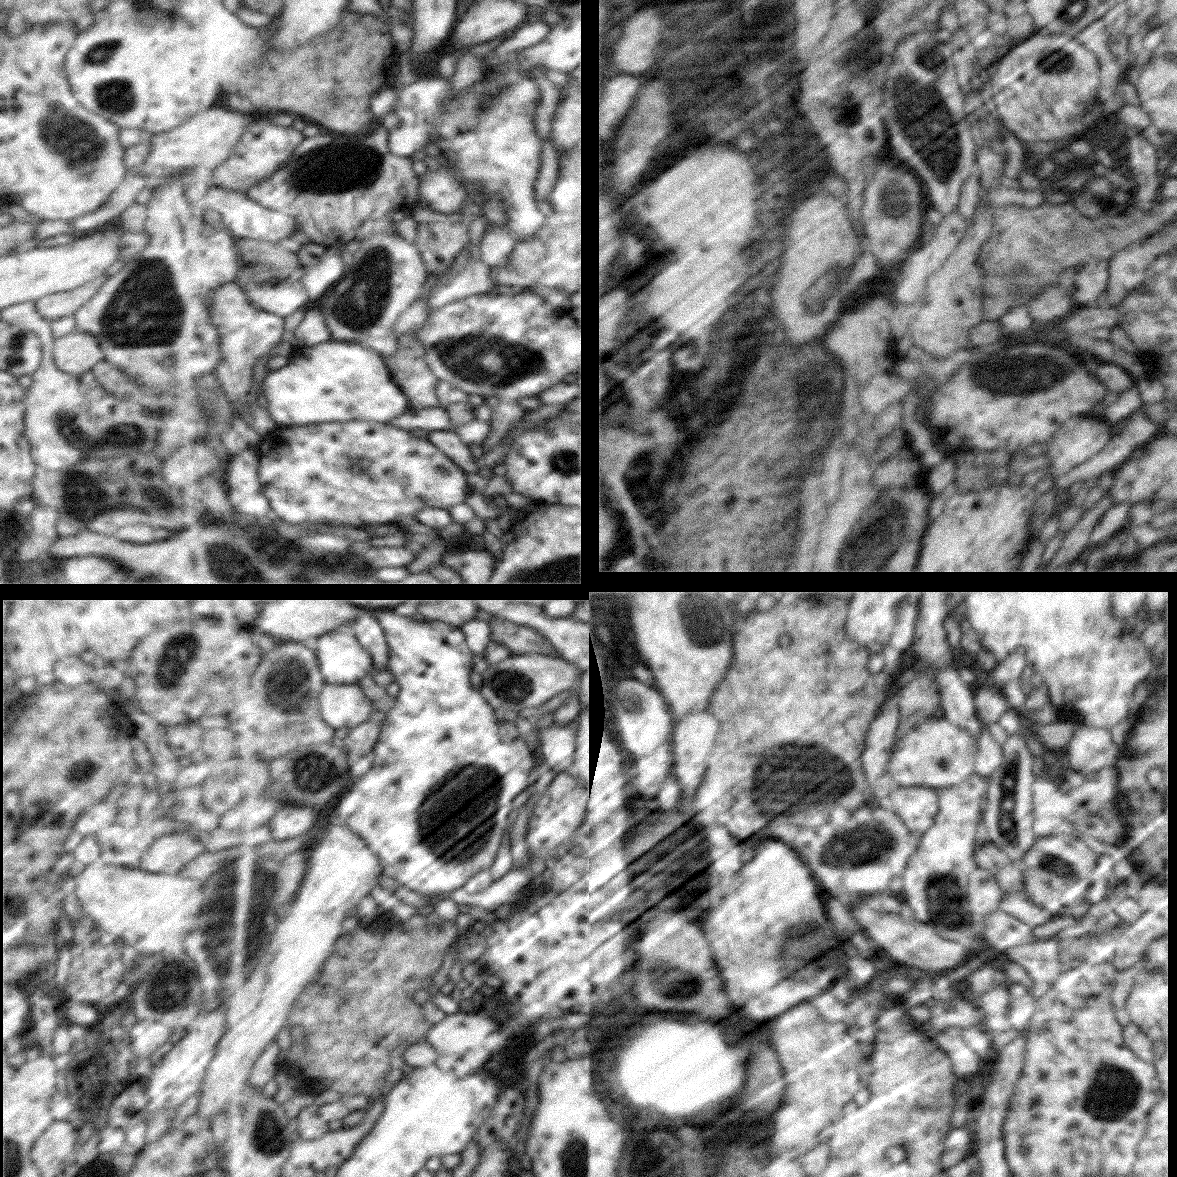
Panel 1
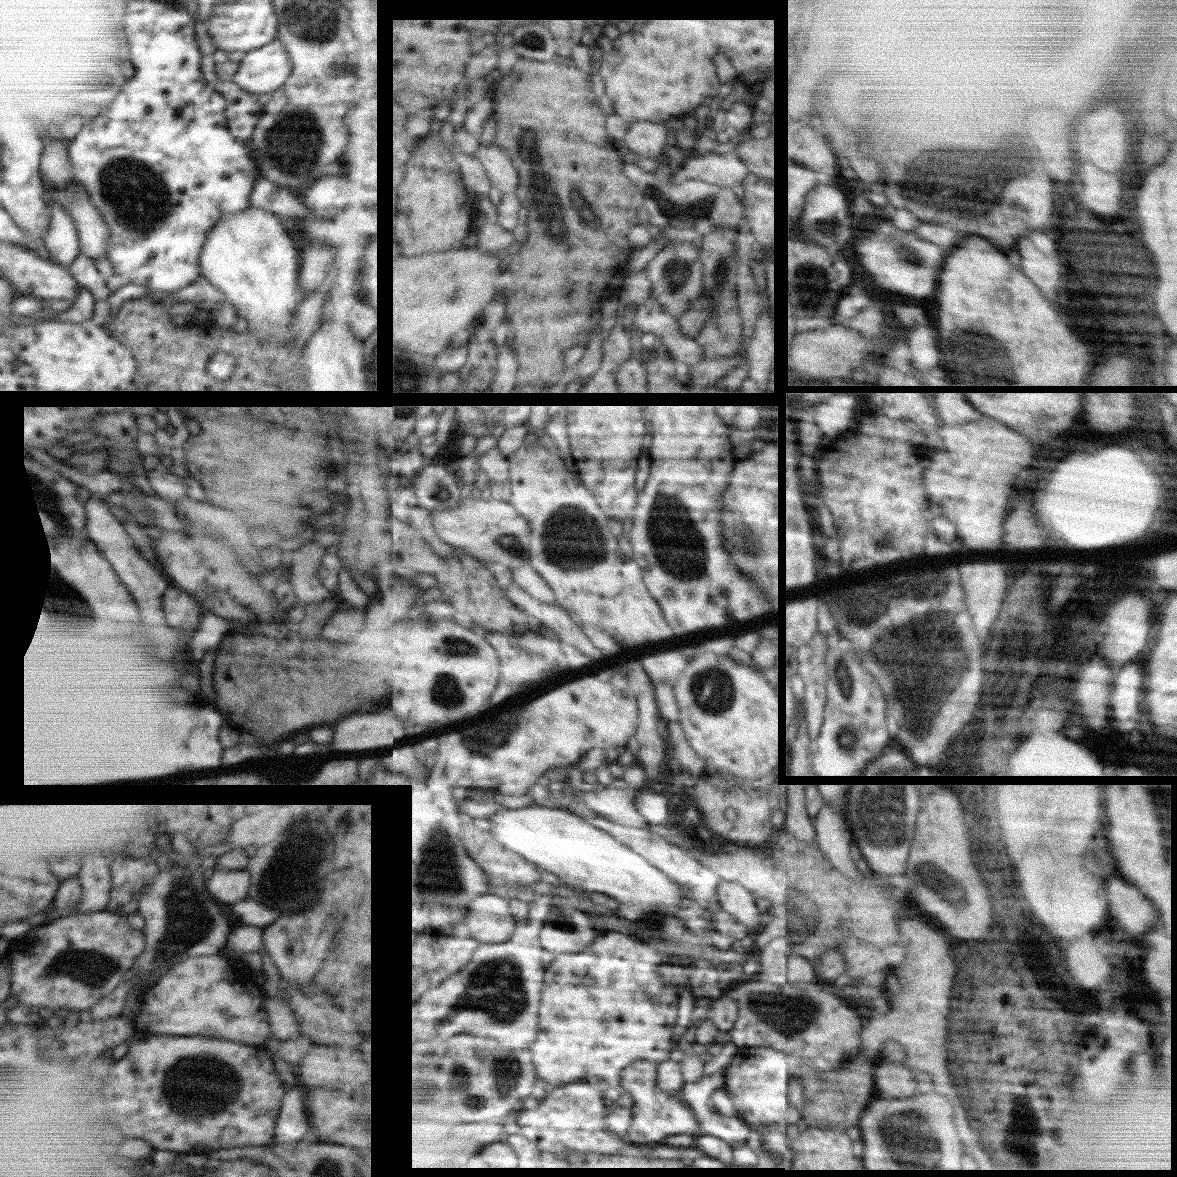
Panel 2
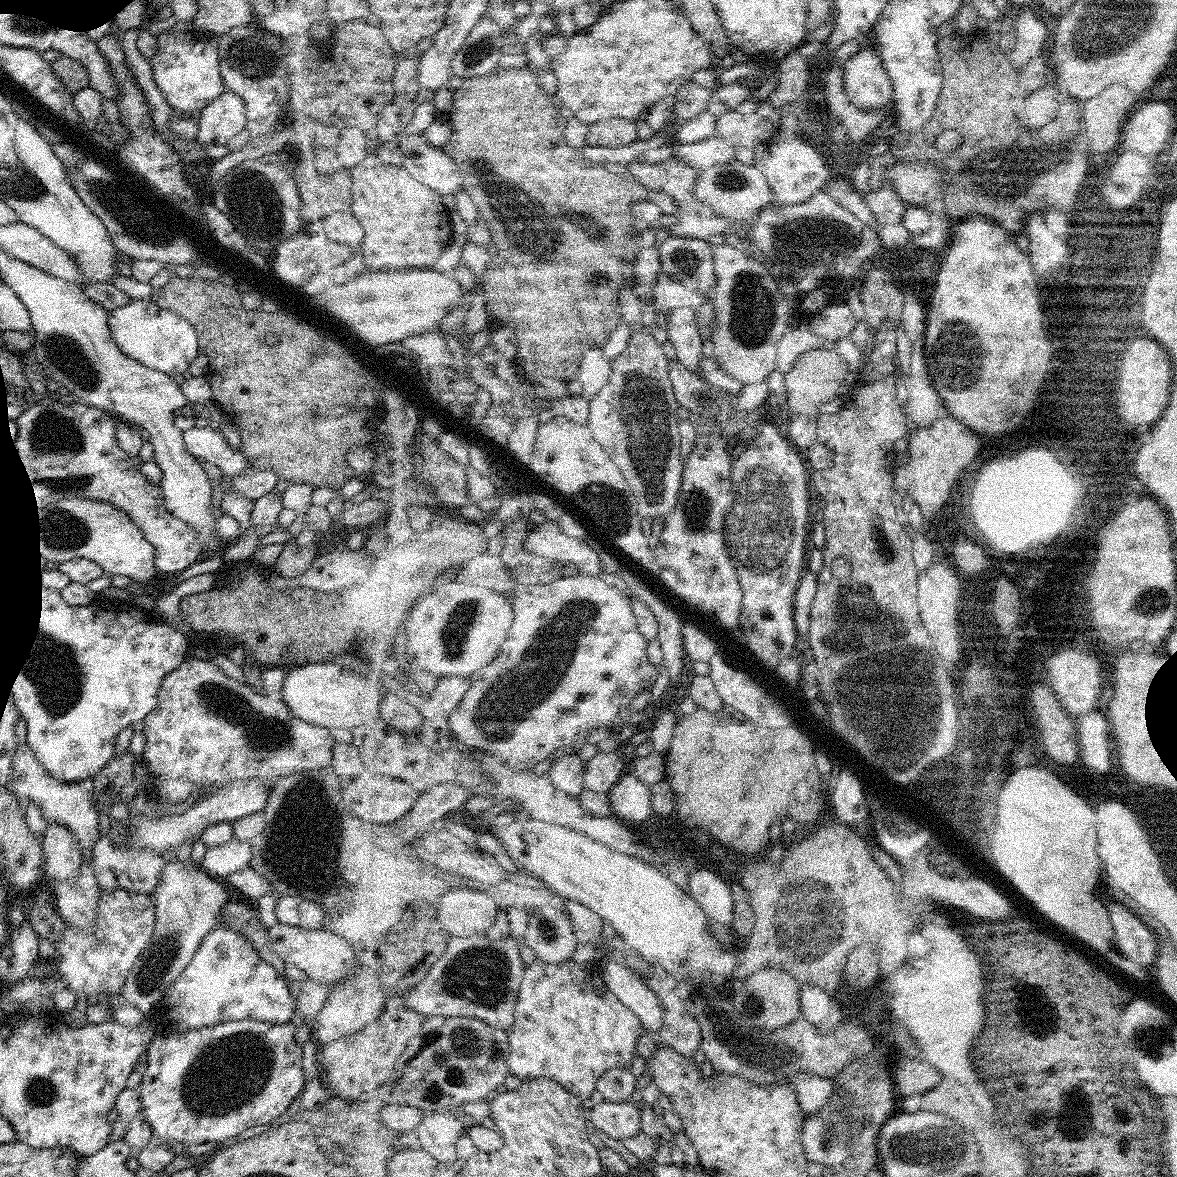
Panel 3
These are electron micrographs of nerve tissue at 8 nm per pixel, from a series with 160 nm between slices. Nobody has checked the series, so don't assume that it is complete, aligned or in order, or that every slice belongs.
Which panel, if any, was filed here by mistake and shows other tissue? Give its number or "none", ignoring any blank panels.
none

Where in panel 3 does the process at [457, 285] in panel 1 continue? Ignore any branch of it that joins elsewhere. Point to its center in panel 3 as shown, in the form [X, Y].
[71, 806]

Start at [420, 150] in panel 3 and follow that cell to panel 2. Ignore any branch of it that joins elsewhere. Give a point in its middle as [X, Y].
[503, 171]

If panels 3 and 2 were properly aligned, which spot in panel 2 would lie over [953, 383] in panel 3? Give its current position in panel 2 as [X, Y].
[986, 381]

